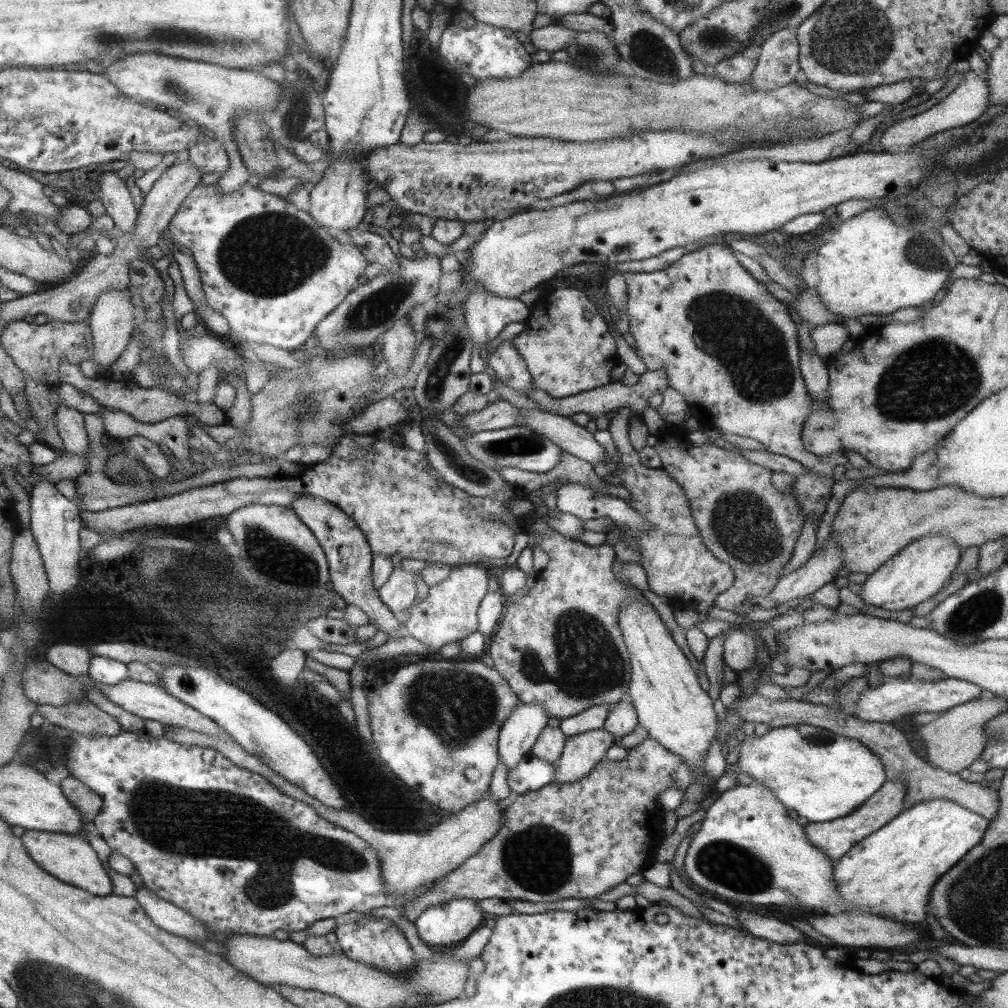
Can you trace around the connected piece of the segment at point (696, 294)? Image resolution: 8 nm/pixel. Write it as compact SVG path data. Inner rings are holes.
M706 244L695 251L684 254L679 261L674 262L668 268L657 270L654 272L624 272L628 286L627 312L629 315L629 332L632 333L636 340L634 350L644 361L648 371L660 369L665 370L668 378L668 385L680 392L688 402L690 413L703 422L703 427L718 429L722 434L738 435L747 437L762 443L765 450L790 457L798 463L802 463L804 467L808 467L808 472L796 476L795 482L791 486L792 493L796 495L796 500L803 508L803 514L807 520L820 521L826 511L826 504L832 496L832 485L835 482L833 473L836 466L844 465L848 462L847 451L840 449L831 455L818 456L808 452L802 441L802 432L804 429L804 420L808 420L808 416L812 414L813 398L807 390L801 369L800 369L800 348L798 340L797 324L792 321L788 314L787 303L776 299L766 287L758 279L754 278L750 272L738 261L734 255L731 246L722 244Z

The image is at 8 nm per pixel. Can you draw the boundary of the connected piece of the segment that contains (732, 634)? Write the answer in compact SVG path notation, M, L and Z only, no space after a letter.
M732 626L726 634L723 648L723 662L734 672L739 673L754 666L757 653L756 641L744 630Z

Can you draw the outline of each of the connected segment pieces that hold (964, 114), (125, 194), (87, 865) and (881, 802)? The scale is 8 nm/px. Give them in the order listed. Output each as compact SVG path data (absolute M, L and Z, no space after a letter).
M968 71L961 84L955 88L945 99L933 105L930 109L916 114L912 117L902 119L894 123L884 131L880 139L880 144L885 152L894 146L912 146L924 140L926 136L932 136L936 132L944 132L964 125L968 125L974 120L978 120L984 110L990 106L990 93L988 93L988 77L978 76L974 71Z
M104 171L100 174L100 201L106 207L106 214L113 218L115 231L132 232L138 220L138 208L134 205L126 183L117 171Z
M25 829L21 837L28 855L51 876L98 896L112 894L111 877L108 876L94 848L82 836L78 837L74 834L66 834L66 832Z
M888 779L878 792L874 792L874 795L870 796L868 800L864 800L864 804L860 804L856 810L852 810L852 814L826 822L808 822L804 826L806 837L810 839L811 844L825 850L829 860L836 862L858 842L864 840L864 837L880 830L885 824L896 818L905 809L904 798L906 798L906 785L900 779L896 779L896 781Z

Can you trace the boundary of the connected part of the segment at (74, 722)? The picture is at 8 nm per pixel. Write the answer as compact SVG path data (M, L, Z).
M88 699L70 701L62 706L37 705L36 712L65 732L78 732L90 736L116 736L123 731L112 715L102 711Z

